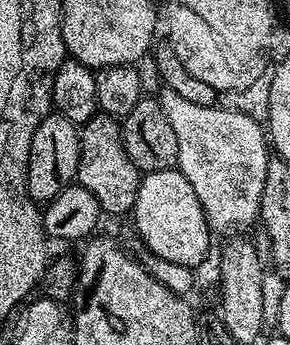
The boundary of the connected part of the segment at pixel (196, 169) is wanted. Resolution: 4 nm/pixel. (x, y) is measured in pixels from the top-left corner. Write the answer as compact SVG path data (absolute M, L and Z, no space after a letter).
M162 88L157 98L163 113L174 128L175 139L179 144L177 168L191 183L204 209L210 228L214 231L245 231L249 225L258 222L261 213L263 184L266 183L267 167L271 160L266 132L262 124L251 117L223 110L218 105L205 105L188 102L175 91Z

